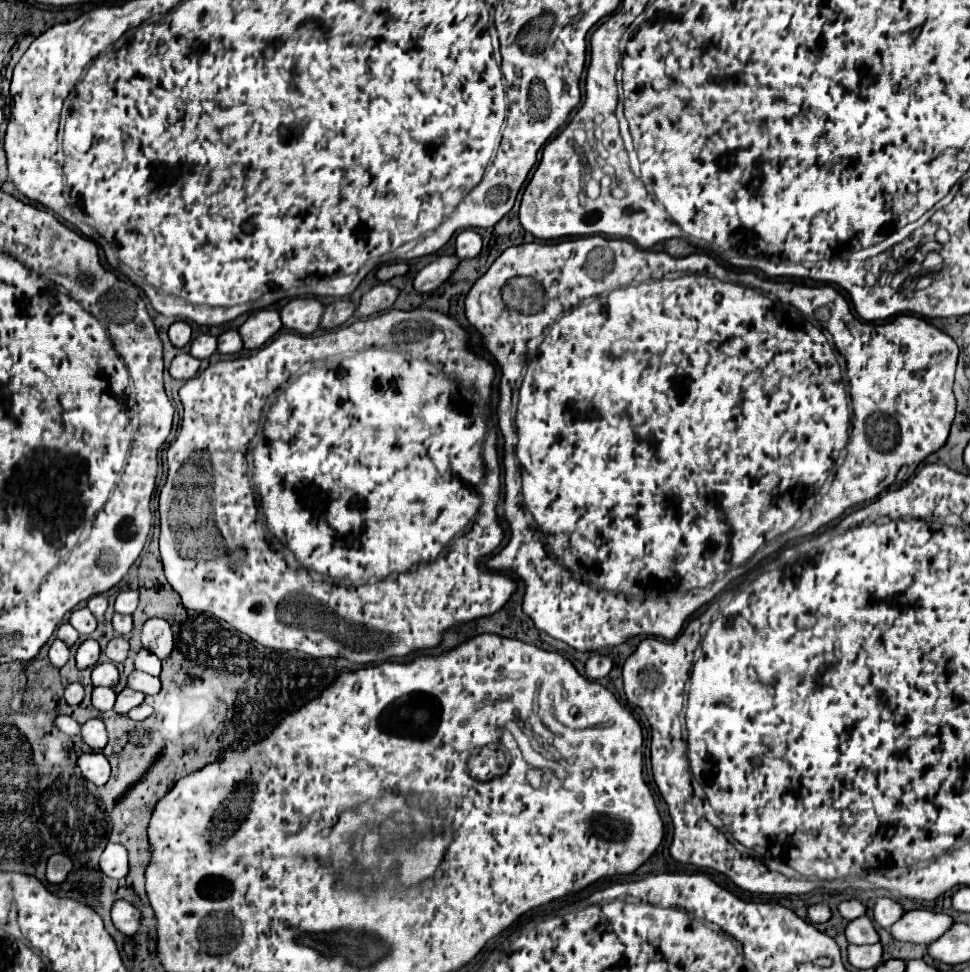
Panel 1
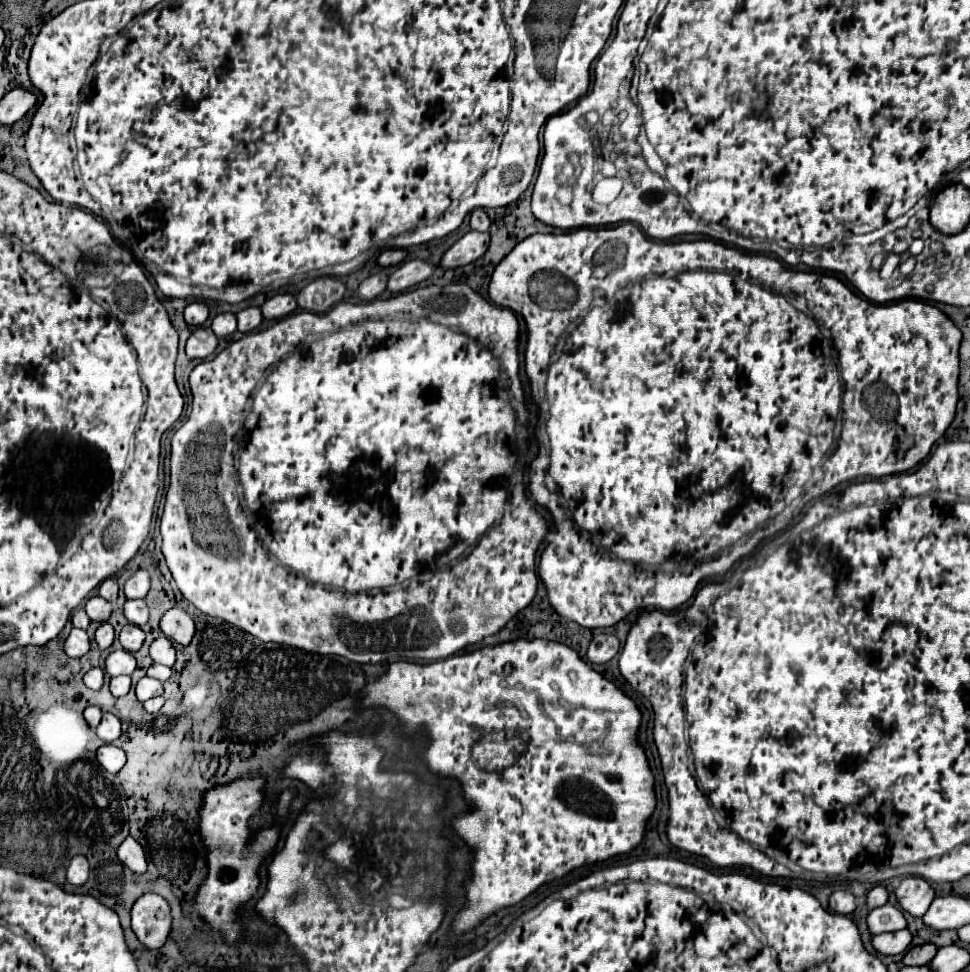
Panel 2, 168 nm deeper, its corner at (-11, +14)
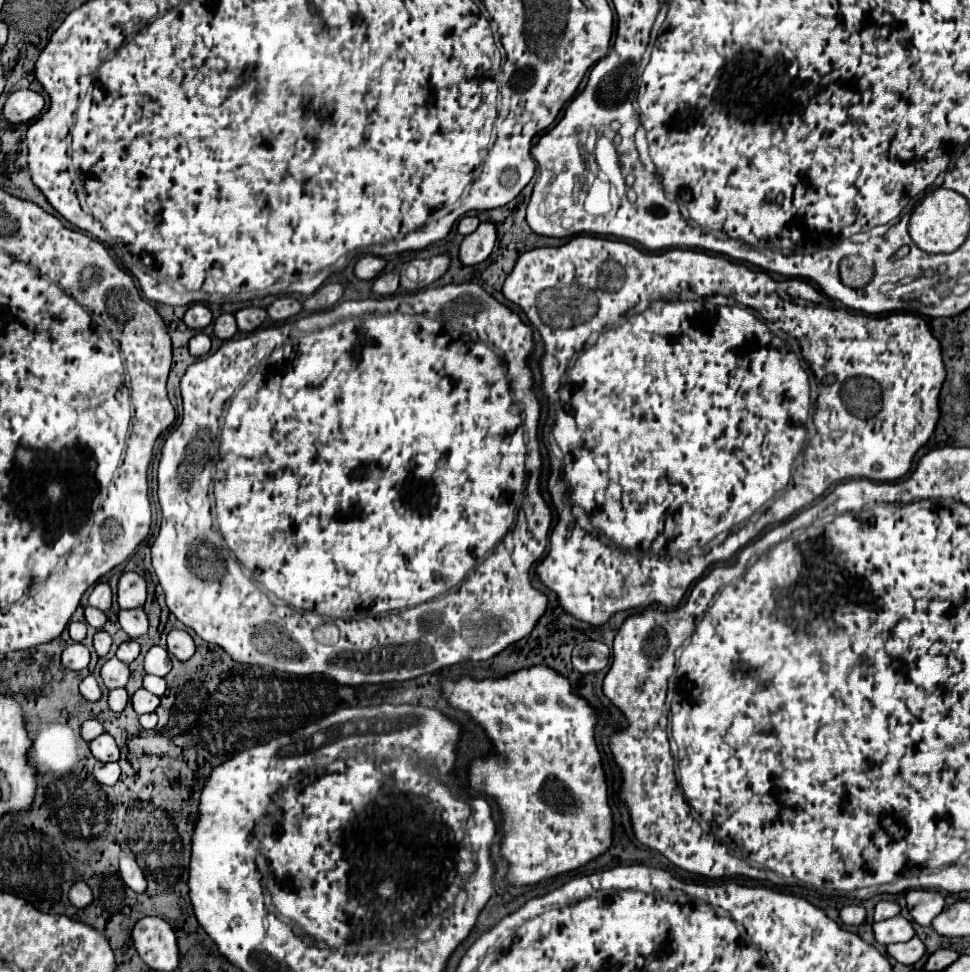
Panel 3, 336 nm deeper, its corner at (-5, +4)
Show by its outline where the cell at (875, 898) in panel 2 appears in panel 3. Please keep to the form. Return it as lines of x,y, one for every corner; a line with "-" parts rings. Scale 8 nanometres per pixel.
880,900
874,908
874,920
894,918
898,912
900,912
900,906
894,900

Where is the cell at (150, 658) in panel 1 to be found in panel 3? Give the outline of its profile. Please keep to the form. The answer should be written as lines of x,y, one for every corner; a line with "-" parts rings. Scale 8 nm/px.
152,646
144,658
144,670
146,670
146,674
166,676
172,670
172,660
170,660
168,652
160,646

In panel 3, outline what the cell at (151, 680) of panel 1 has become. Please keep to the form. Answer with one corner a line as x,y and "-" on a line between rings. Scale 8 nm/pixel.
144,676
144,688
146,688
148,692
152,692
152,694
158,696
158,692
164,694
166,682
164,682
164,678
160,678
160,676

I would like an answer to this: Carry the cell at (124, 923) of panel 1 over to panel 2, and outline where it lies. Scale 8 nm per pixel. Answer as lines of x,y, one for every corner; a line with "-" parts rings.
144,894
132,908
132,930
138,940
150,948
160,950
172,930
172,916
168,902
158,894

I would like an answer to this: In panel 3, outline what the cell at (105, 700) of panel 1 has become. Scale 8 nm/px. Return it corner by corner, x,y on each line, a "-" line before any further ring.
124,688
110,690
110,694
108,694
108,706
110,706
110,710
122,712
124,706
126,706
126,702
128,702
128,694
126,694

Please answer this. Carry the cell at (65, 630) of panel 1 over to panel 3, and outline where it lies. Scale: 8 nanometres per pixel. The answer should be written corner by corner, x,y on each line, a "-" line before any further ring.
70,622
68,632
70,632
70,638
74,642
82,642
86,638
86,624
82,624
82,622

